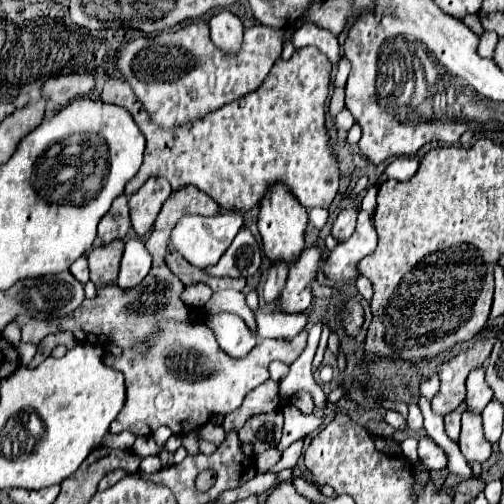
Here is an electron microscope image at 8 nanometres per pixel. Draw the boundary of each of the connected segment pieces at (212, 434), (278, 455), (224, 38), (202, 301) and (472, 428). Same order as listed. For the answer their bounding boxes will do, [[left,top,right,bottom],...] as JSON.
[[200,423,224,445],[256,447,282,473],[210,11,244,55],[180,283,213,308],[460,411,492,463]]

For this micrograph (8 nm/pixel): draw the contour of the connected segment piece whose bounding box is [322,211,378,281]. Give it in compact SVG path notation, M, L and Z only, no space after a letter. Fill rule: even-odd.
M360 211L354 235L348 241L338 243L338 247L326 257L322 267L324 275L332 281L358 277L356 263L368 253L372 253L376 249L376 243L378 243L378 235L374 227L374 217L366 211Z

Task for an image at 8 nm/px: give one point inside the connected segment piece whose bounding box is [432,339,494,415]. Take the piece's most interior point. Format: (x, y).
(453, 373)

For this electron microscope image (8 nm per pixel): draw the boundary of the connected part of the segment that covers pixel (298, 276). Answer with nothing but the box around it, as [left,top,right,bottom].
[280,245,322,313]

